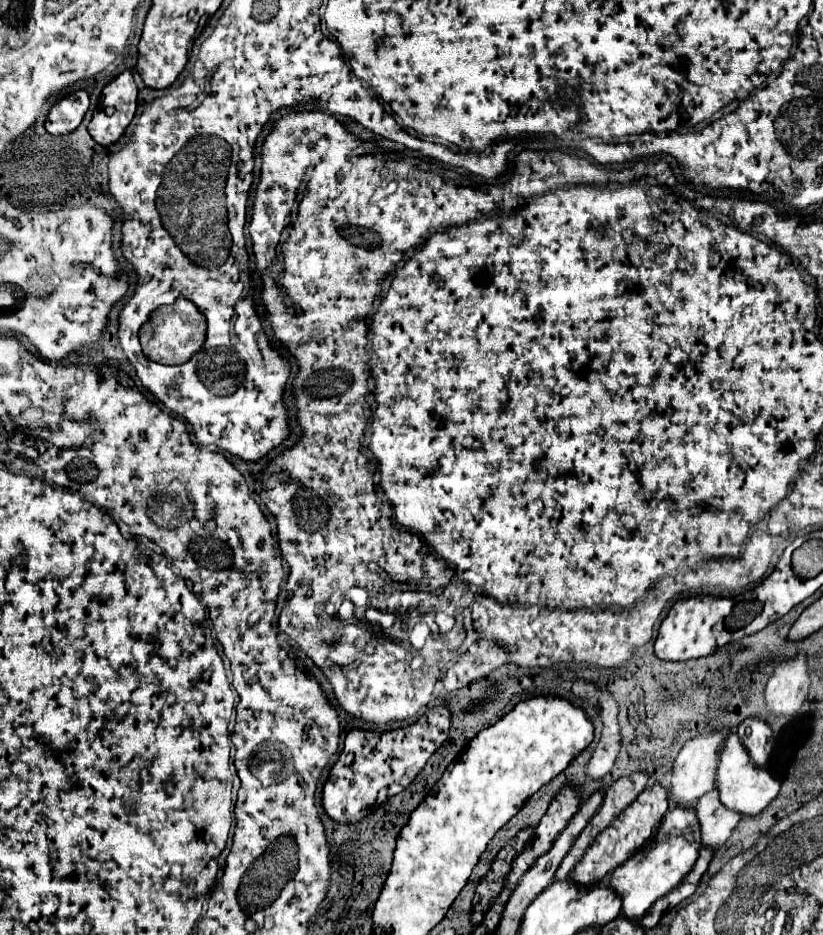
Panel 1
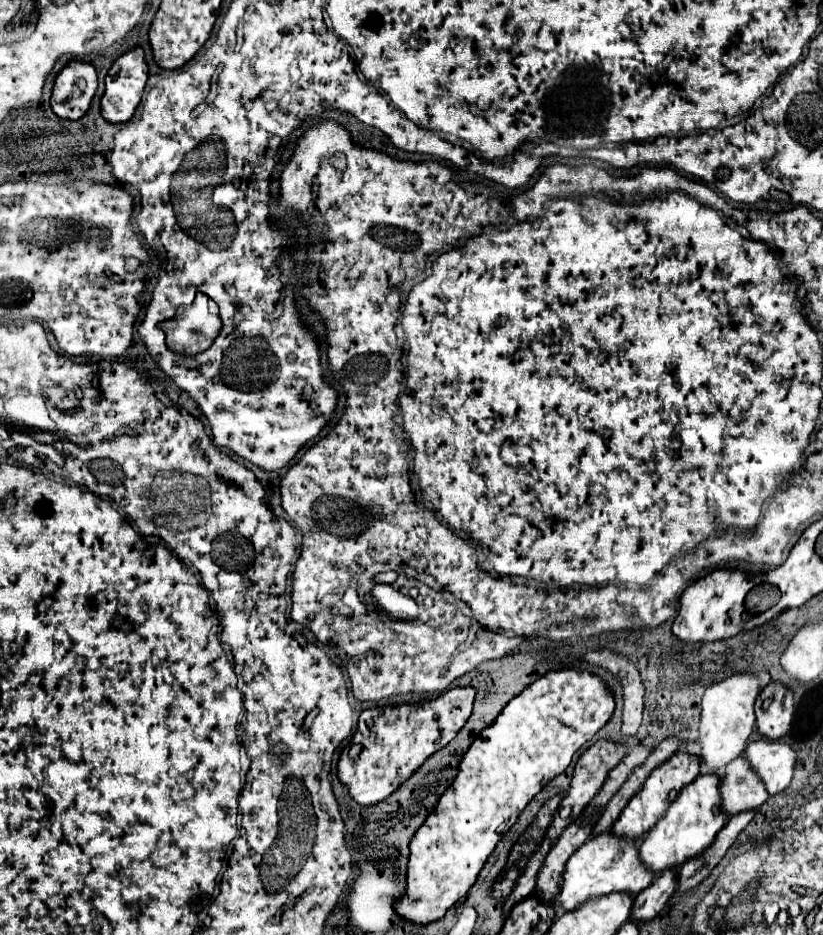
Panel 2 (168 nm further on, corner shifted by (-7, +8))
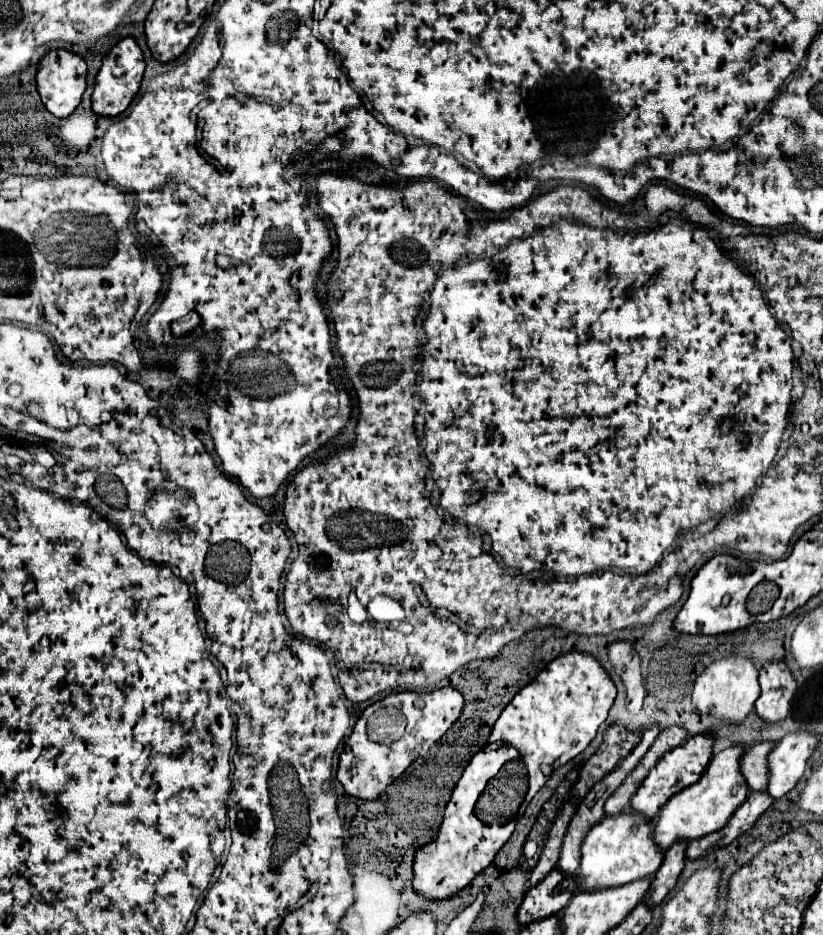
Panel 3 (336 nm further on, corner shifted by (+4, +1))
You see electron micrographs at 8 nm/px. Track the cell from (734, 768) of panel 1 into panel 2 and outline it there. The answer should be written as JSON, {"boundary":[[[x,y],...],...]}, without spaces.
{"boundary":[[[749,741],[743,751],[745,761],[763,781],[769,795],[783,791],[793,779],[795,751],[781,741]]]}

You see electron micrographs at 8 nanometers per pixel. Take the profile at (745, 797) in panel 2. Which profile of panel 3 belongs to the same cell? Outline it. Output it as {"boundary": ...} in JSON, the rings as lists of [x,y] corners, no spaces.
{"boundary":[[[774,742],[754,744],[742,758],[742,774],[750,786],[750,790],[764,792],[768,788],[768,750],[772,750]]]}

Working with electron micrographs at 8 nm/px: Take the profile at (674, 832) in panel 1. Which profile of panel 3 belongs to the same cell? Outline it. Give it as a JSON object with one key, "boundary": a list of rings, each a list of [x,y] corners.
{"boundary":[[[730,746],[718,752],[696,784],[684,788],[662,806],[660,818],[654,822],[654,840],[662,850],[668,850],[678,840],[694,840],[726,826],[728,818],[748,796],[748,784],[740,774],[740,754],[744,750],[746,746]]]}

